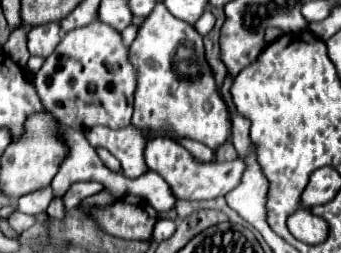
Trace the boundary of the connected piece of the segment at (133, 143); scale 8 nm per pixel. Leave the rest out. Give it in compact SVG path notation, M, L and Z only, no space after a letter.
M134 125L124 127L122 131L114 131L114 129L110 129L110 127L92 127L92 129L86 131L86 137L88 137L88 141L90 141L94 147L96 147L96 145L106 147L106 149L122 163L122 171L124 171L126 177L140 177L142 173L145 173L149 169L146 166L144 155L142 155L146 143L152 139L150 135L146 135L146 131L138 131Z

